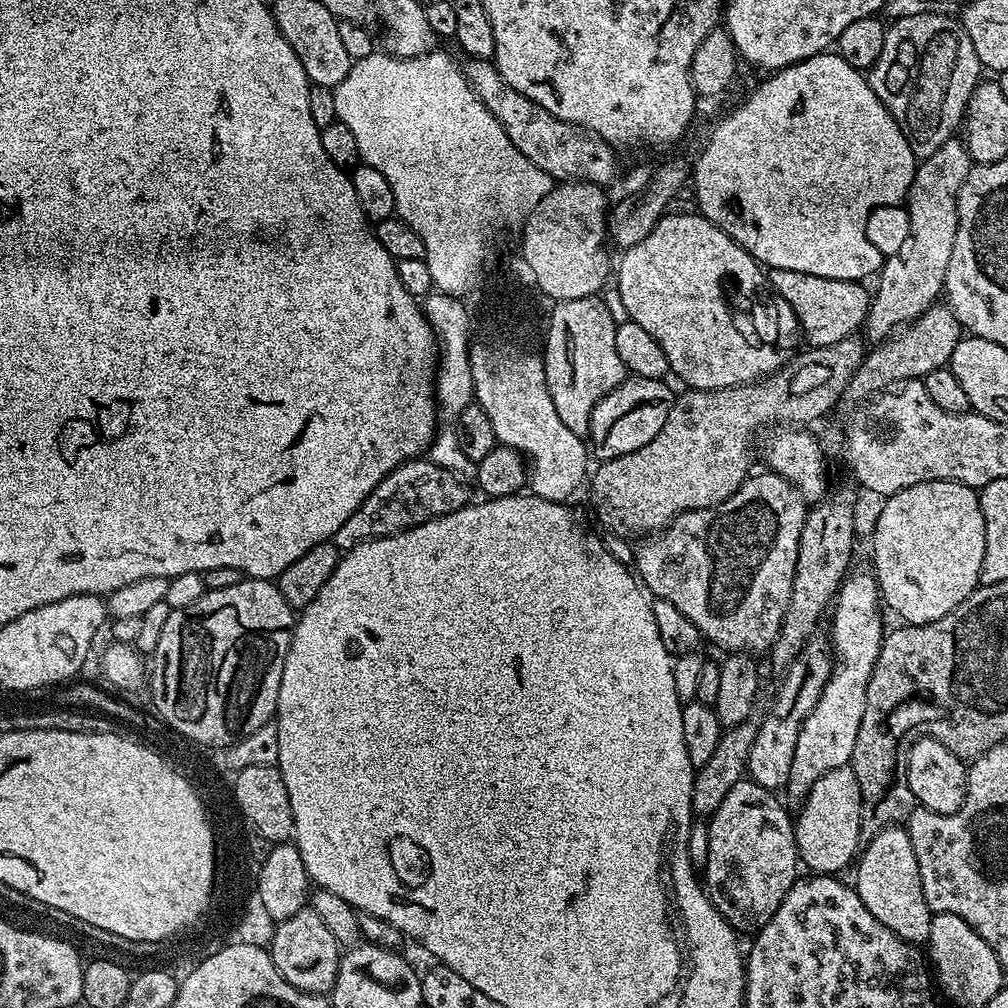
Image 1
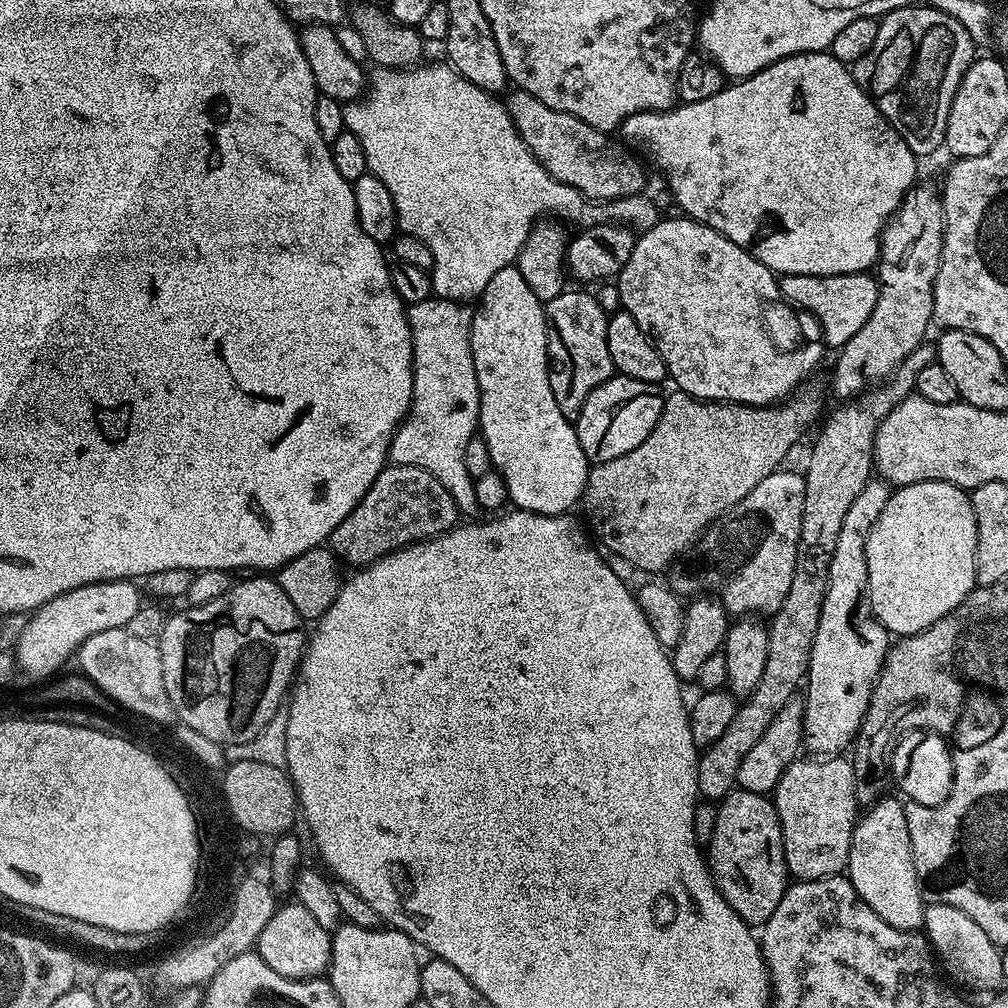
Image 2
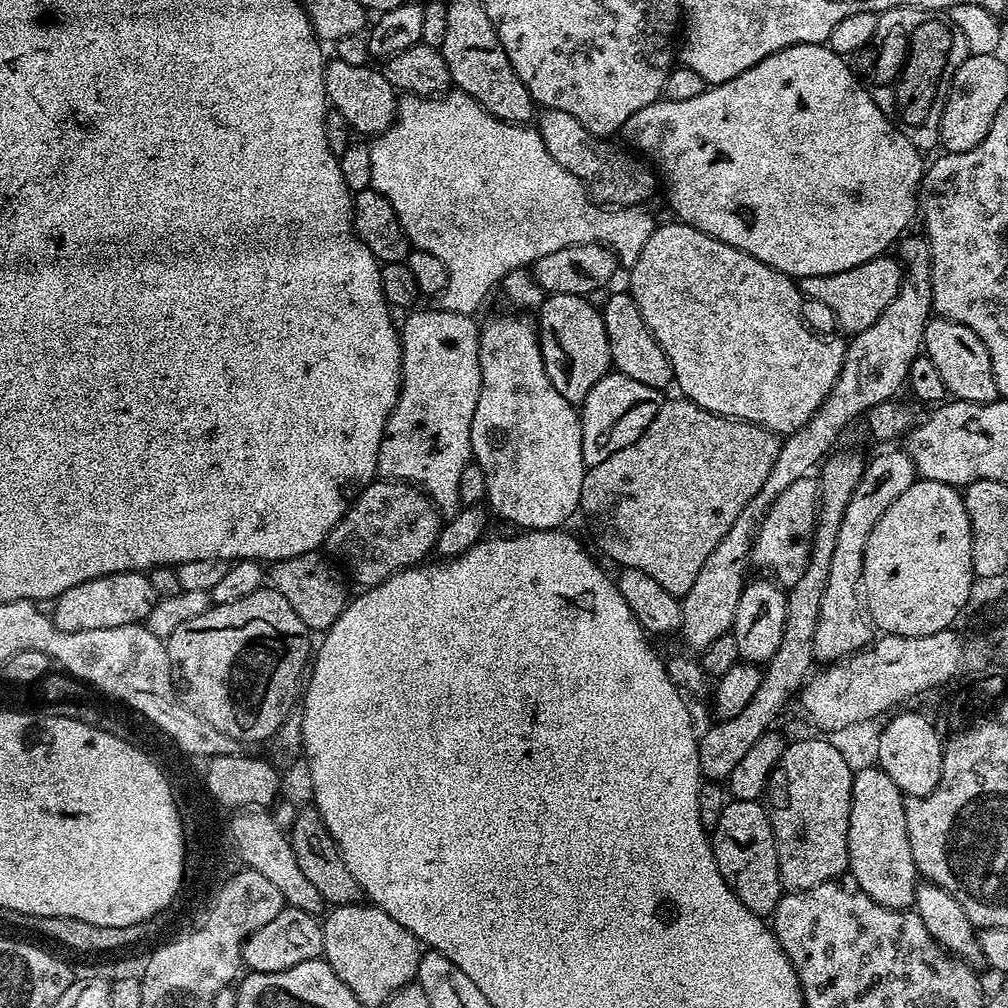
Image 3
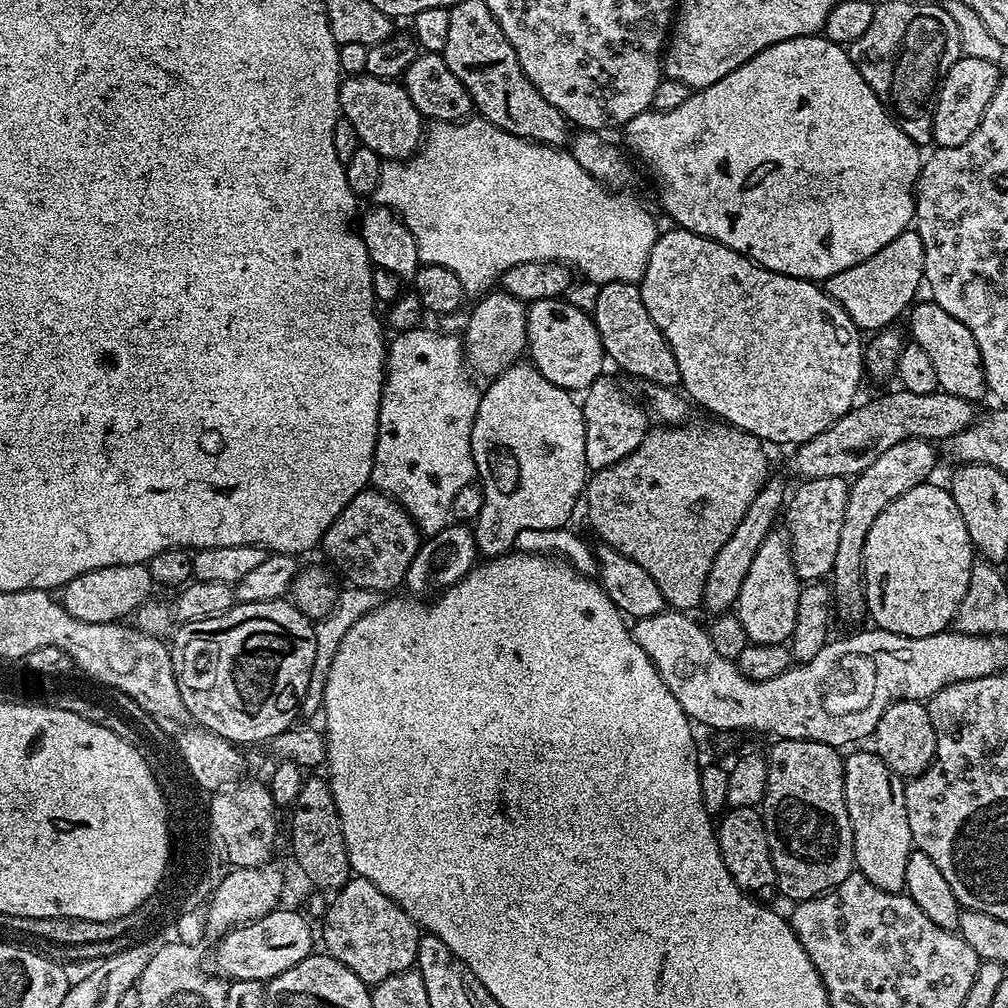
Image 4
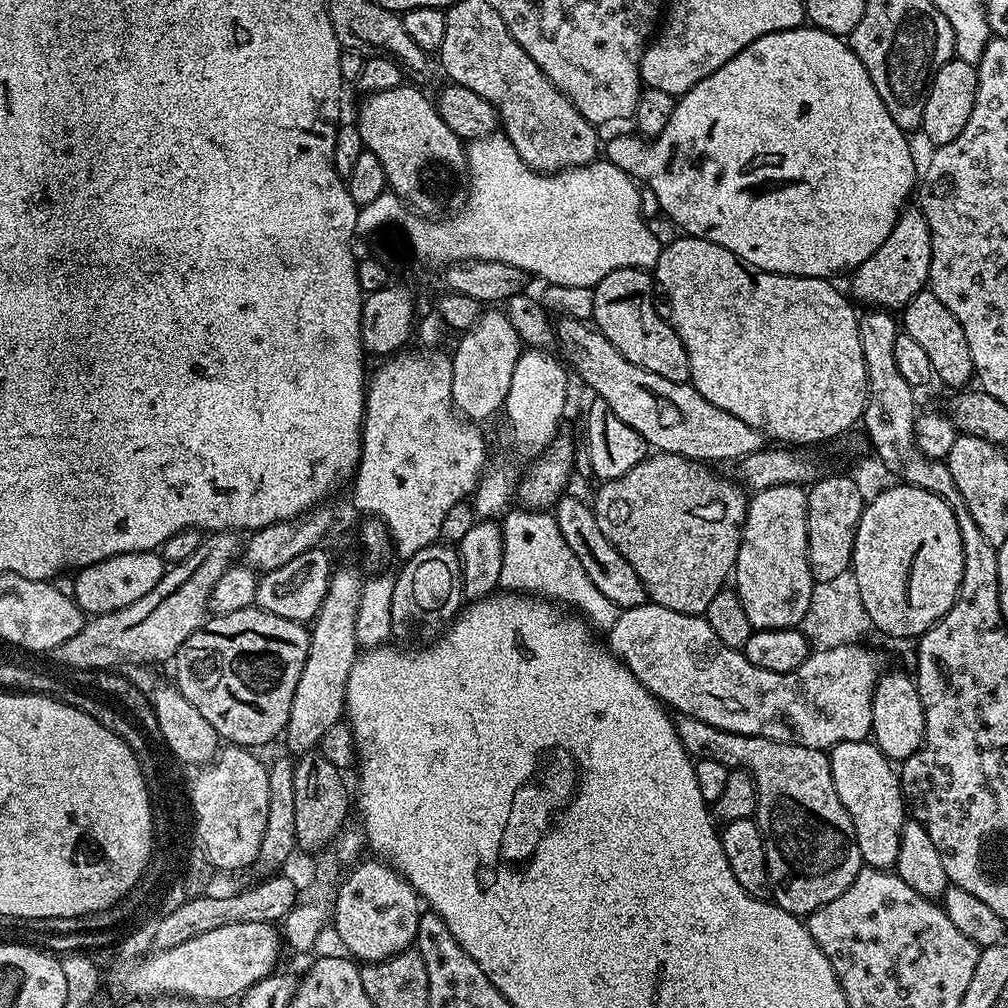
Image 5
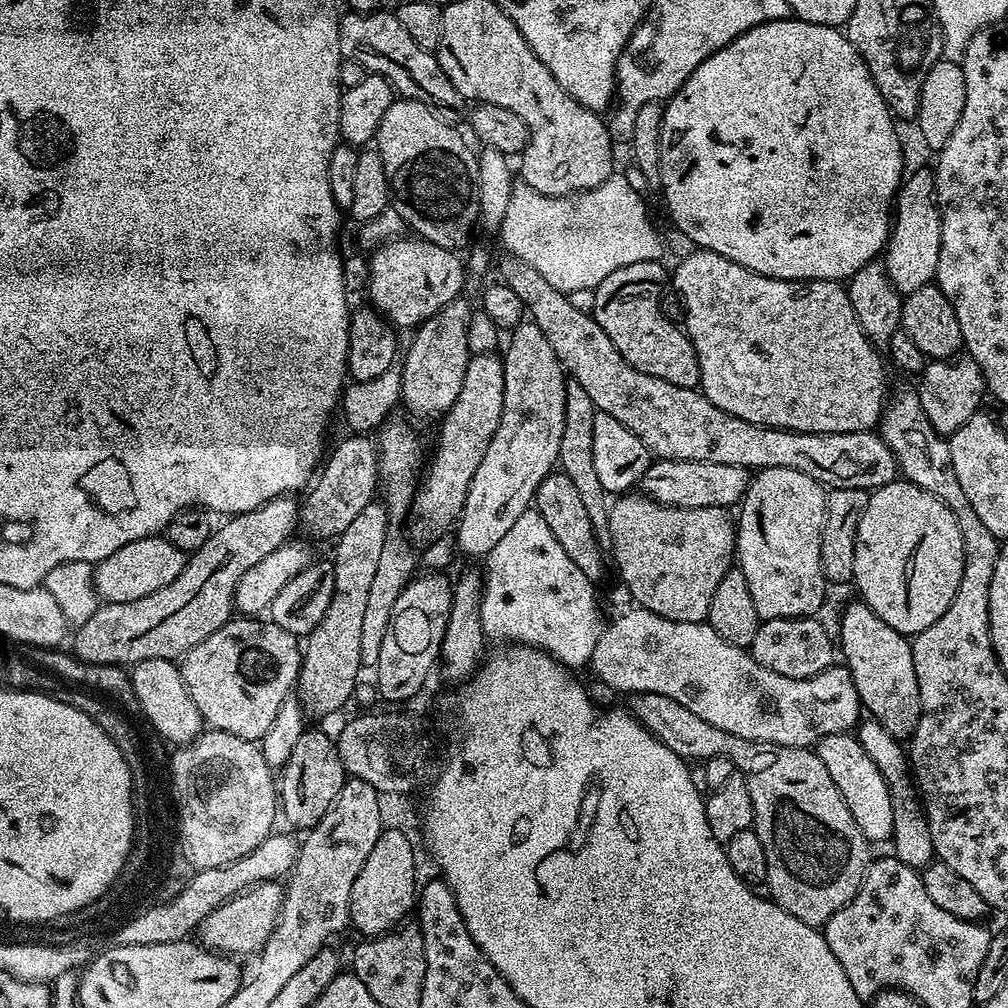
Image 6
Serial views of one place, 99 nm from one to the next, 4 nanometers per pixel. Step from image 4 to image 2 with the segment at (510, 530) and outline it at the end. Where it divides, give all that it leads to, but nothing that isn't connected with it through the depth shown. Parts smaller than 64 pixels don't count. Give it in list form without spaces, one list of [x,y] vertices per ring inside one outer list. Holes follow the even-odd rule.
[[[514,266],[498,270],[478,300],[472,313],[470,350],[480,391],[479,439],[486,442],[493,469],[504,480],[508,499],[519,511],[547,516],[571,513],[572,507],[581,503],[590,465],[586,454],[582,454],[573,421],[562,414],[562,410],[558,410],[554,390],[550,390],[548,313],[545,301],[540,300],[534,290],[530,290],[526,278],[522,278]]]

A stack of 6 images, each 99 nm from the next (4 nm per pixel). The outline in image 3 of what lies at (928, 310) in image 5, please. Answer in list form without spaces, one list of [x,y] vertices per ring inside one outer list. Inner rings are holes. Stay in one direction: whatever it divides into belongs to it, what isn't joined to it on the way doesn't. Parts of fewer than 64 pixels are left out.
[[[929,319],[924,331],[923,351],[930,358],[930,362],[934,362],[938,374],[942,374],[942,382],[946,382],[949,393],[955,399],[967,400],[970,404],[990,404],[997,399],[998,393],[990,354],[982,338],[978,338],[974,330],[953,320]]]

